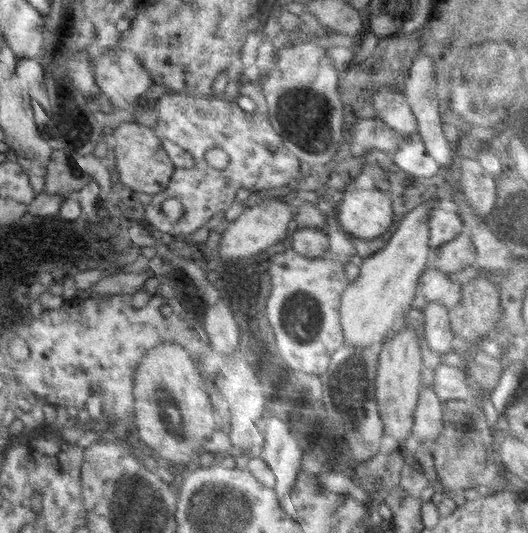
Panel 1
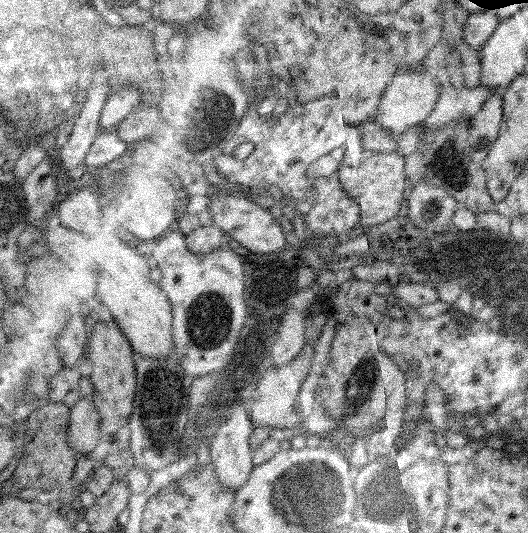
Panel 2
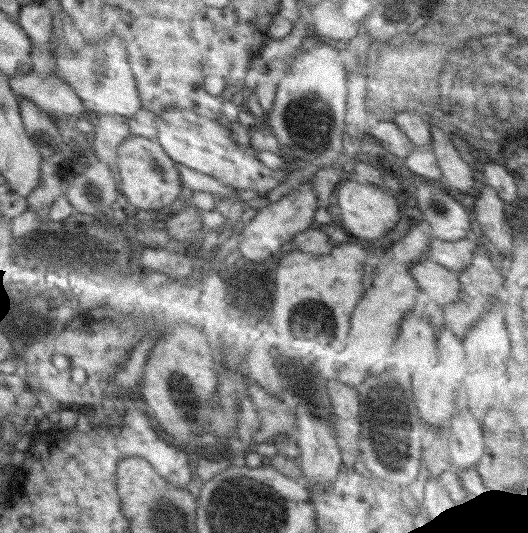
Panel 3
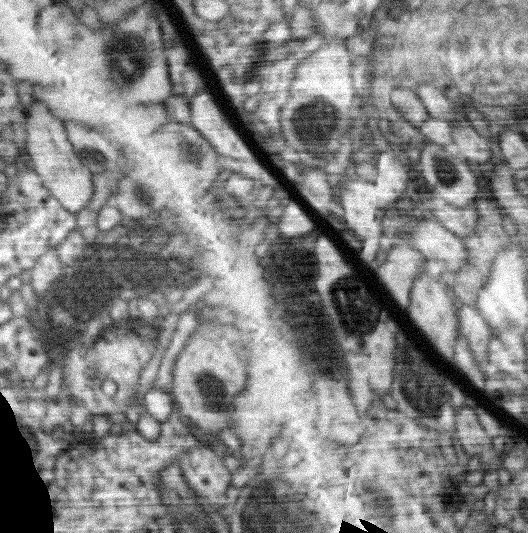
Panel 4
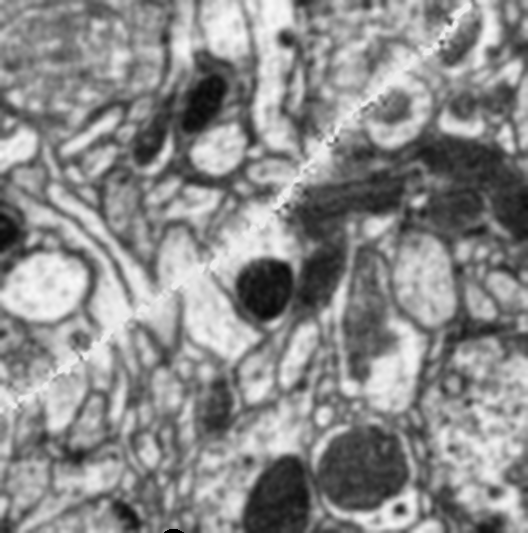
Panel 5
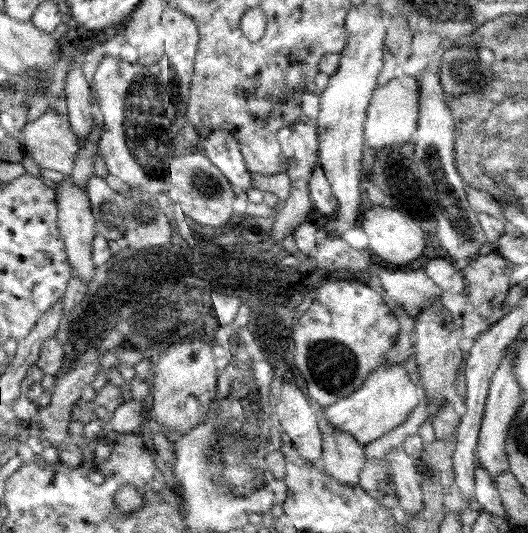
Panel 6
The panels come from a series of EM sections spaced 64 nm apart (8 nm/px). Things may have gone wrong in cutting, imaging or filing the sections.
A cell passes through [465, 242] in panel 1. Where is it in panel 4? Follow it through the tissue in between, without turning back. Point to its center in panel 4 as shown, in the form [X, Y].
[462, 221]

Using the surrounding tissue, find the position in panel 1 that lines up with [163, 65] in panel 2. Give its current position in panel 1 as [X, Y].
[358, 75]

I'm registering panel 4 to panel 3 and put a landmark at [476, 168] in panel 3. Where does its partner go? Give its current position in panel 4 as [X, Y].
[487, 133]

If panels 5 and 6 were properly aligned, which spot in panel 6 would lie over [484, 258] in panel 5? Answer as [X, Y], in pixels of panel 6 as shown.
[124, 371]

